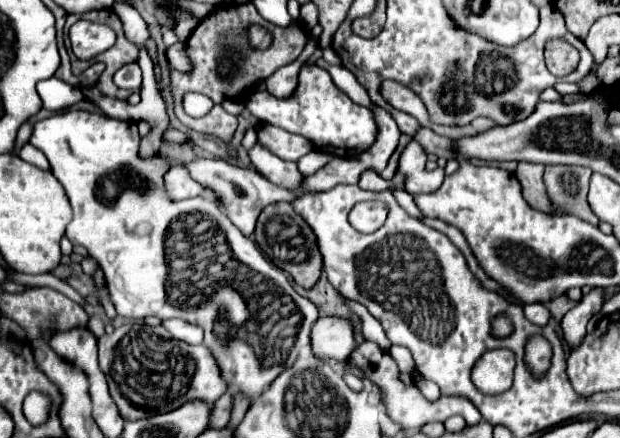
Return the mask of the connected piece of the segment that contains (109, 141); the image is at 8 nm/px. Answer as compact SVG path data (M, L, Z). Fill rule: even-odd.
M65 111L49 119L35 123L35 131L29 139L37 149L45 153L51 163L51 173L65 187L69 203L73 207L73 219L67 225L67 237L73 245L83 245L87 253L99 261L105 283L109 289L109 299L115 311L127 319L145 319L157 315L161 319L181 317L189 323L203 327L203 343L215 353L223 377L231 381L233 391L243 391L251 399L259 397L267 385L285 369L285 365L295 363L299 349L311 343L311 327L321 317L315 303L301 297L291 285L287 275L277 269L253 239L245 237L235 229L235 225L223 215L219 205L209 197L195 197L187 201L171 201L165 191L163 175L169 171L169 163L159 155L141 159L139 143L141 135L137 123L111 119L103 113L89 111ZM123 169L135 169L139 177L147 177L147 193L137 195L137 189L123 189L113 201L101 201L97 197L105 177L115 177ZM167 247L171 247L171 285L167 285L169 261Z

